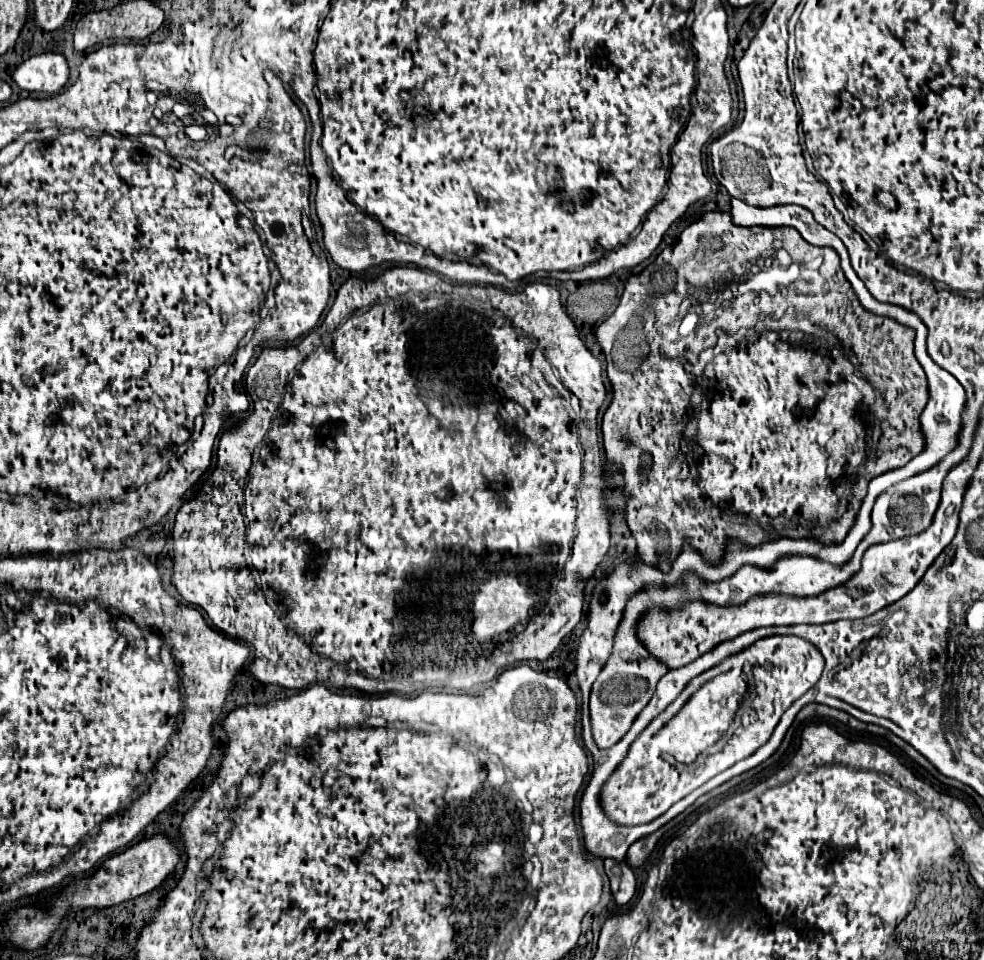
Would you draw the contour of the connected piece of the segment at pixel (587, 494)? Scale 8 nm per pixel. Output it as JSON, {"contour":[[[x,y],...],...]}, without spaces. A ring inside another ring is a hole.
{"contour":[[[394,266],[394,268],[386,268],[378,278],[370,278],[370,280],[348,278],[340,286],[338,296],[336,296],[332,308],[328,310],[324,322],[316,330],[312,330],[306,338],[302,338],[298,344],[288,344],[286,358],[284,358],[284,350],[272,350],[272,356],[270,354],[264,356],[264,350],[262,350],[260,360],[256,360],[256,362],[264,362],[264,366],[254,364],[252,370],[248,370],[246,390],[248,392],[266,392],[266,398],[258,398],[254,394],[252,396],[252,402],[254,402],[252,414],[246,416],[236,428],[222,434],[220,446],[218,446],[218,462],[216,462],[214,472],[198,488],[196,496],[179,509],[172,530],[174,541],[172,584],[176,586],[178,594],[184,598],[185,602],[204,610],[218,630],[222,630],[230,638],[244,640],[254,648],[254,658],[248,668],[248,672],[254,680],[258,680],[262,684],[278,684],[278,686],[286,686],[286,688],[294,688],[294,690],[308,688],[310,684],[332,684],[334,688],[354,688],[354,690],[360,690],[366,694],[382,694],[382,692],[412,694],[414,690],[426,690],[426,688],[452,688],[452,690],[466,692],[476,684],[494,680],[500,674],[500,668],[508,668],[510,664],[513,667],[530,660],[546,660],[558,648],[562,638],[566,634],[570,634],[572,628],[580,622],[586,580],[592,576],[598,562],[608,552],[612,510],[604,504],[604,492],[610,488],[610,484],[604,478],[604,462],[602,462],[604,454],[600,448],[597,424],[598,410],[600,410],[602,402],[606,400],[606,388],[602,384],[602,364],[600,364],[598,356],[594,356],[586,348],[586,344],[580,340],[578,328],[574,326],[570,316],[564,312],[562,302],[560,302],[560,292],[556,288],[552,288],[550,284],[534,282],[534,284],[528,284],[524,288],[524,292],[511,294],[494,286],[450,284],[432,272],[422,272],[422,270],[410,268],[410,266]],[[292,354],[302,354],[302,358],[298,358],[294,362],[294,366],[292,366]]]}

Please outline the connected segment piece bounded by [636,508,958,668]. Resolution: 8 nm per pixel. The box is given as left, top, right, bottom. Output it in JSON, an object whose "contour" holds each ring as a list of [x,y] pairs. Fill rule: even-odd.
{"contour":[[[938,508],[934,520],[924,534],[914,534],[900,540],[890,540],[884,544],[874,544],[864,552],[862,568],[842,586],[826,590],[824,594],[812,598],[796,598],[790,594],[760,594],[750,598],[740,606],[716,606],[708,602],[686,602],[680,608],[660,608],[644,612],[638,620],[636,634],[646,650],[654,654],[664,666],[678,668],[688,664],[688,660],[696,660],[704,652],[712,650],[720,640],[734,638],[748,628],[758,626],[780,626],[780,624],[824,624],[834,620],[852,620],[866,618],[902,596],[906,596],[924,576],[928,566],[936,560],[936,556],[950,544],[956,534],[958,512],[948,512],[948,508]]]}

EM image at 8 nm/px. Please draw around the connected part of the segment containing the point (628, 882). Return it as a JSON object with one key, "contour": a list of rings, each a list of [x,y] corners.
{"contour":[[[604,860],[604,870],[606,870],[608,878],[610,878],[610,888],[612,888],[614,902],[618,906],[628,904],[628,900],[634,896],[634,890],[636,890],[634,872],[630,870],[630,866],[626,862]]]}

